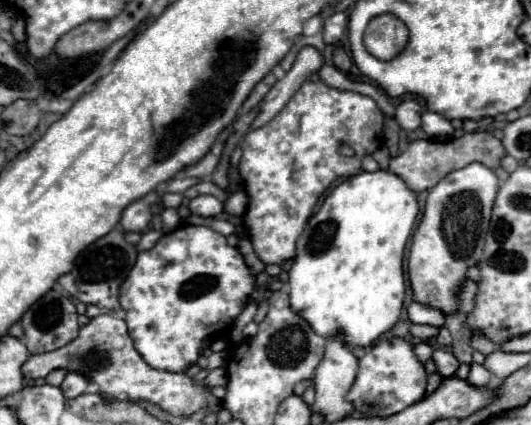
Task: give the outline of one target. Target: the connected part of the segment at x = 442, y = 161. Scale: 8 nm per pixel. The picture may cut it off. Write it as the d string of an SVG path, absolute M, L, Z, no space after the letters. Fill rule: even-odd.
M479 130L479 132L463 134L461 138L451 138L447 142L437 142L437 140L411 142L403 154L399 154L397 158L389 162L389 170L397 174L413 192L423 192L423 190L433 188L449 172L465 168L471 162L481 162L487 168L497 168L503 156L505 156L505 148L501 140L497 140L491 132Z

